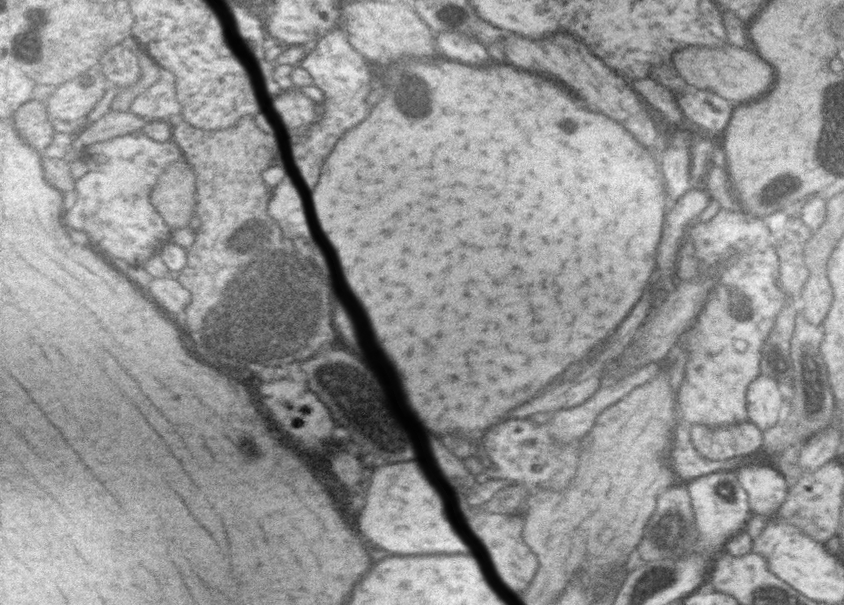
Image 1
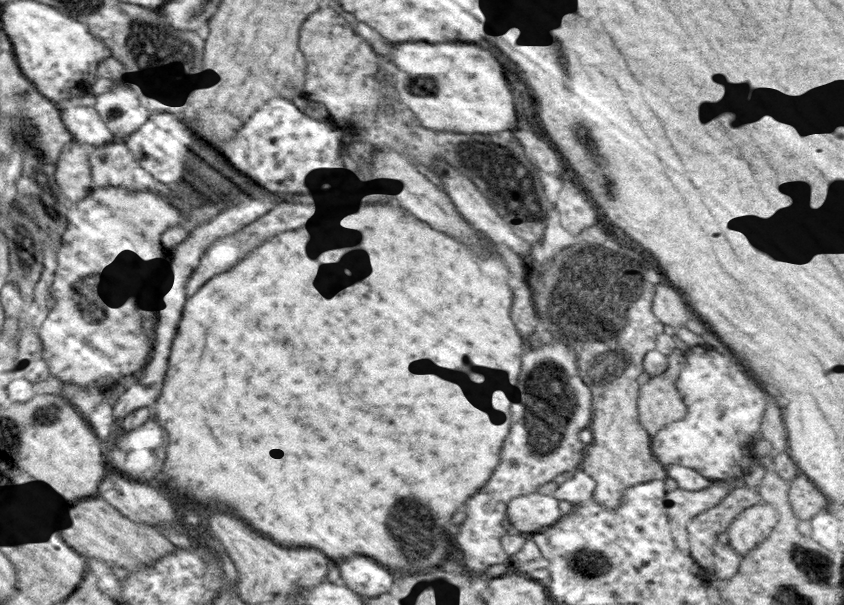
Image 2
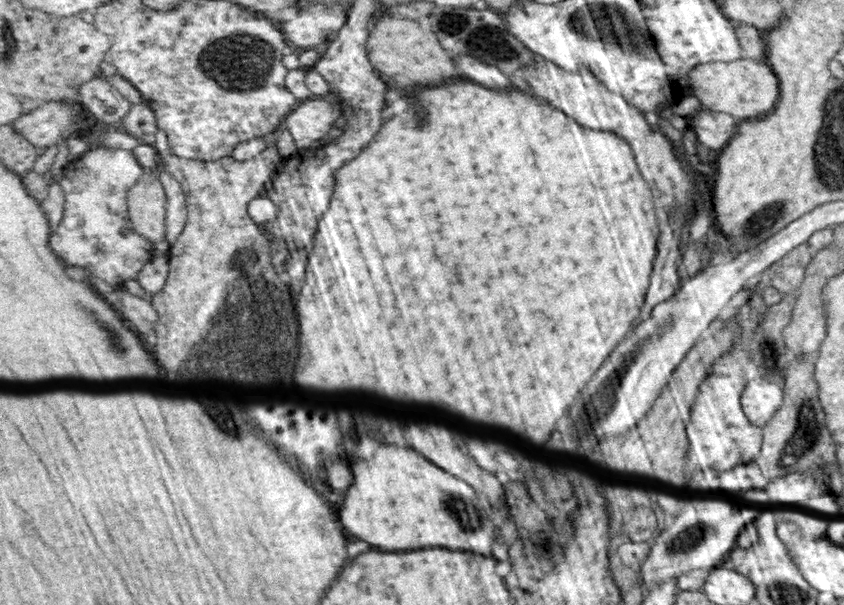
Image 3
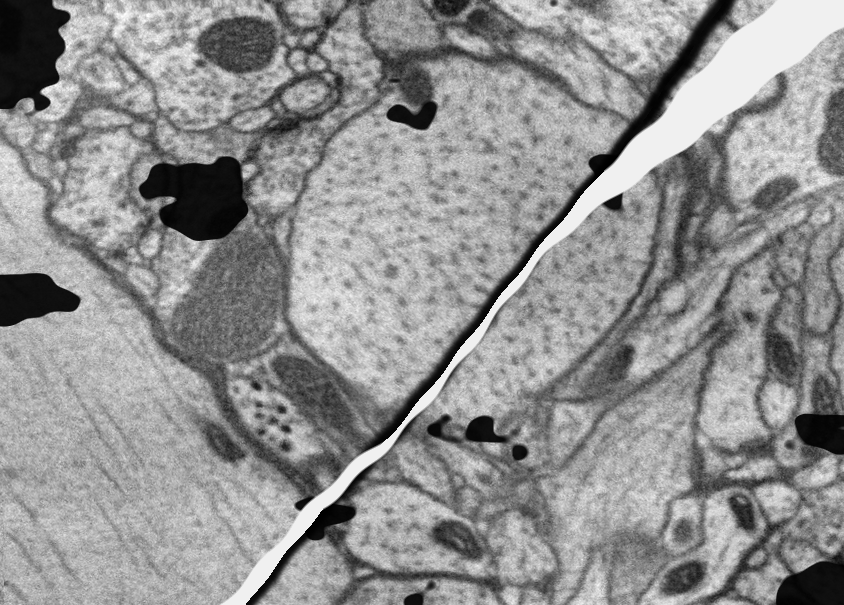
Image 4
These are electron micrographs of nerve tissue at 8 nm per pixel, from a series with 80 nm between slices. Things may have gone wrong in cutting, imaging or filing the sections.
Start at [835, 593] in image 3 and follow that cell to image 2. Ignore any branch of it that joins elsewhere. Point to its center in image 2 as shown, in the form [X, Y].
[61, 55]

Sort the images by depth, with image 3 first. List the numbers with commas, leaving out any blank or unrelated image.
3, 4, 1, 2

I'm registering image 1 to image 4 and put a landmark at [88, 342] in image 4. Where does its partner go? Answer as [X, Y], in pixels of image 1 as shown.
[105, 354]

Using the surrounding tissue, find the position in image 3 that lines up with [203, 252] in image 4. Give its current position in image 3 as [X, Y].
[215, 297]

